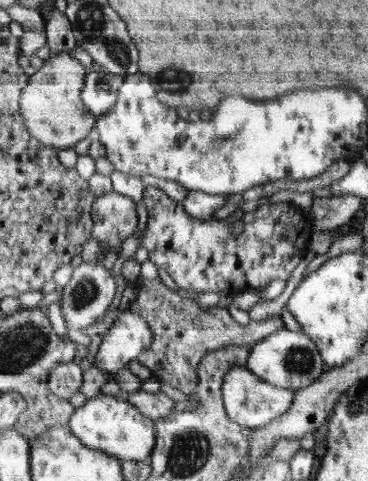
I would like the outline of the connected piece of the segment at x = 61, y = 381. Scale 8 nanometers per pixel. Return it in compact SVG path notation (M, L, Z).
M62 362L49 374L49 390L55 393L57 399L73 398L77 392L81 391L84 385L84 370L81 365L73 362Z

